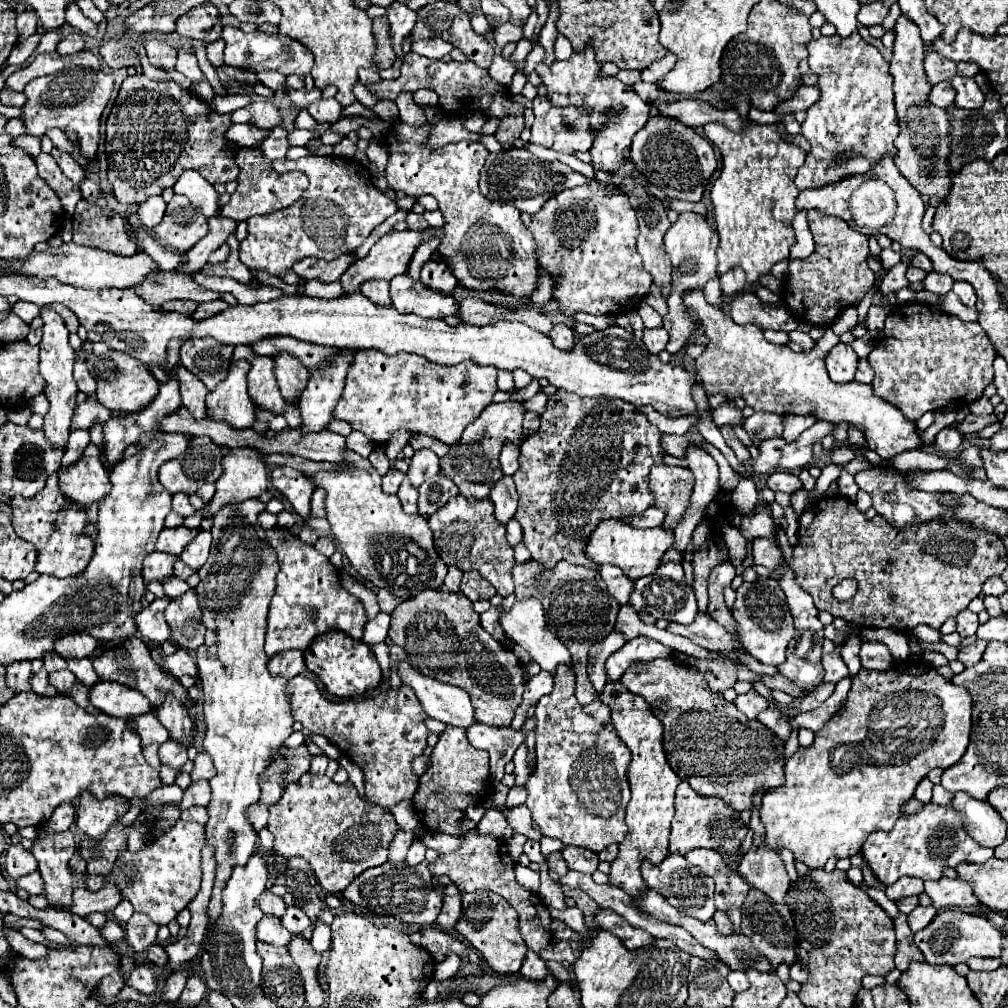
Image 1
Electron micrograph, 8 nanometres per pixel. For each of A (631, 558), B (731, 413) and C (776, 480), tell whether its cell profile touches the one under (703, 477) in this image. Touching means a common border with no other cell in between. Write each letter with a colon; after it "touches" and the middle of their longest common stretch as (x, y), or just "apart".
A: touches (674, 538)
B: apart
C: apart

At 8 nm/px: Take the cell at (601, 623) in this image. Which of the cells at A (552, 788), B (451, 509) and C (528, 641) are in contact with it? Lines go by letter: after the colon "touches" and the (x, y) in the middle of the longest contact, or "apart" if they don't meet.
A: touches (575, 686)
B: touches (512, 578)
C: touches (548, 627)

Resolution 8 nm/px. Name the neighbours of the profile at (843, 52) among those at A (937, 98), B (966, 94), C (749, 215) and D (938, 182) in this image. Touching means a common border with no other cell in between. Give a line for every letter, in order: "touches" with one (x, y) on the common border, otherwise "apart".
A: apart
B: apart
C: touches (797, 172)
D: touches (895, 109)

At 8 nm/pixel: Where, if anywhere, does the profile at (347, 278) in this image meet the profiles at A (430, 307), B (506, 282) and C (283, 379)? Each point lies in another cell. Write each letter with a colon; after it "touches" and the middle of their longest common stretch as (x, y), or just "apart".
A: touches (397, 276)
B: touches (444, 234)
C: apart

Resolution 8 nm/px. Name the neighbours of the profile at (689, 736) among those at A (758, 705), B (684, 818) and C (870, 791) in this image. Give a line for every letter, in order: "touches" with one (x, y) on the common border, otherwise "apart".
A: touches (742, 713)
B: touches (711, 796)
C: touches (784, 779)

